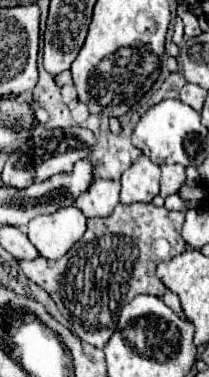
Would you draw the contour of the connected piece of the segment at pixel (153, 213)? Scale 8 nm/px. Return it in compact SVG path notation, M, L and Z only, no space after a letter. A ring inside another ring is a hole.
M153 203L149 205L117 205L115 211L107 217L93 217L87 221L87 231L61 259L49 261L43 257L25 261L19 259L21 271L37 283L43 291L51 295L51 299L57 303L63 317L73 325L75 335L93 345L93 347L105 347L109 337L115 333L117 327L117 311L123 307L123 303L131 301L139 293L153 293L155 297L163 297L167 287L157 279L155 269L161 261L169 261L173 257L173 245L183 245L181 241L181 229L185 221L185 211L169 211L165 207L157 207Z

